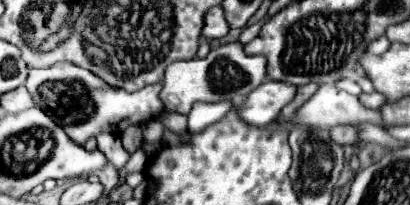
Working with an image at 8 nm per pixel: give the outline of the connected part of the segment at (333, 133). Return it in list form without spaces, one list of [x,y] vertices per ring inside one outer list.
[[[340,125],[340,127],[334,127],[330,129],[330,139],[342,147],[348,147],[348,145],[354,145],[356,139],[354,139],[354,131],[350,131],[348,125]]]

